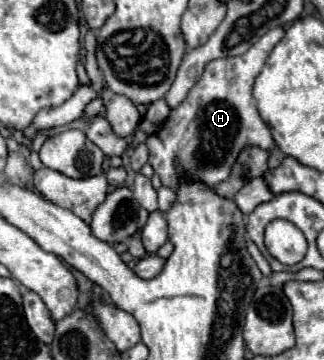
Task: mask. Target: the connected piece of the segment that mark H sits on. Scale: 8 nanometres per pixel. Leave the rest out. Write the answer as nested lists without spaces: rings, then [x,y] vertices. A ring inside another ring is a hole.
[[[273,28],[259,42],[255,42],[245,54],[209,62],[203,76],[187,94],[185,102],[173,108],[167,120],[159,126],[159,130],[147,138],[149,164],[161,176],[163,186],[177,188],[179,178],[175,174],[173,164],[175,156],[179,156],[189,176],[215,188],[221,180],[229,176],[233,162],[237,160],[239,152],[245,146],[259,146],[265,150],[275,148],[271,132],[259,116],[251,90],[255,76],[261,72],[269,52],[283,38],[283,34],[285,34],[283,28]]]

